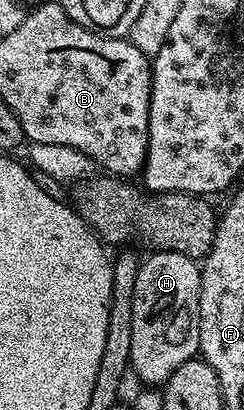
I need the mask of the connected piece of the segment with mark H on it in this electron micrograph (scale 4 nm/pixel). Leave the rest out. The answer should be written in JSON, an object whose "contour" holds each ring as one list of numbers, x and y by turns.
{"contour":[[157,250,149,253,149,258,145,257,140,264,140,271,134,280,134,296,132,297,132,307,134,308,134,328,130,328,130,370,134,375,141,378,141,383,149,387,156,388,168,381,168,377,182,364,186,364,192,358,197,357,200,352,200,272,201,267,197,259,187,258,182,252,177,250]]}

